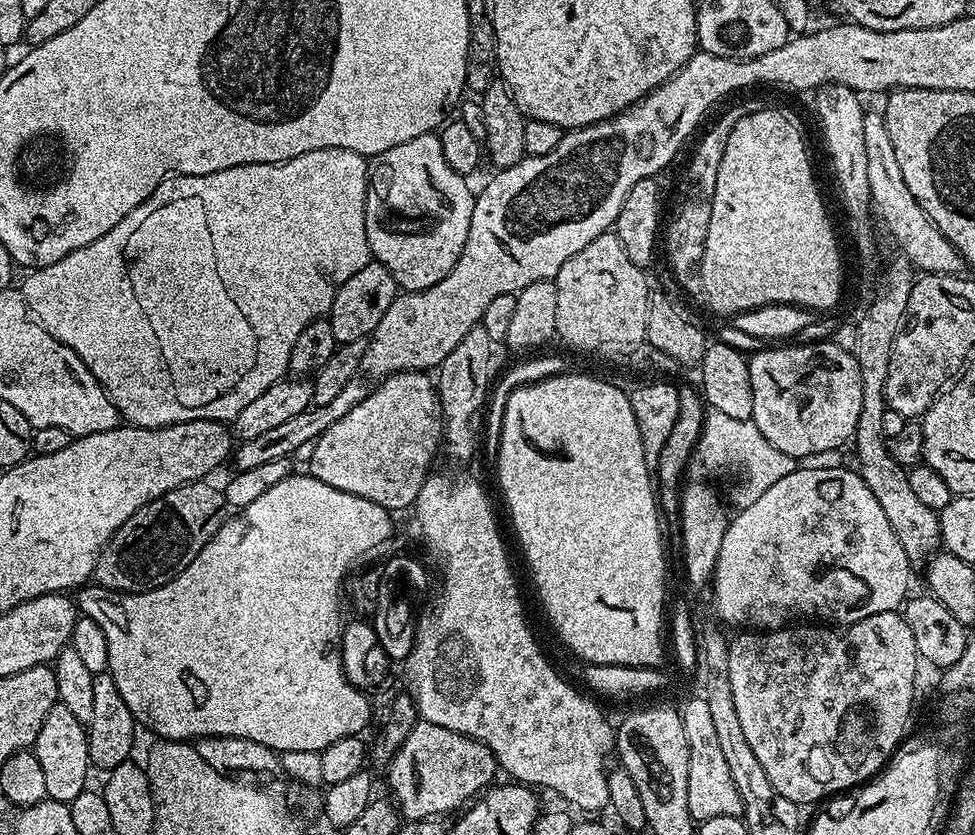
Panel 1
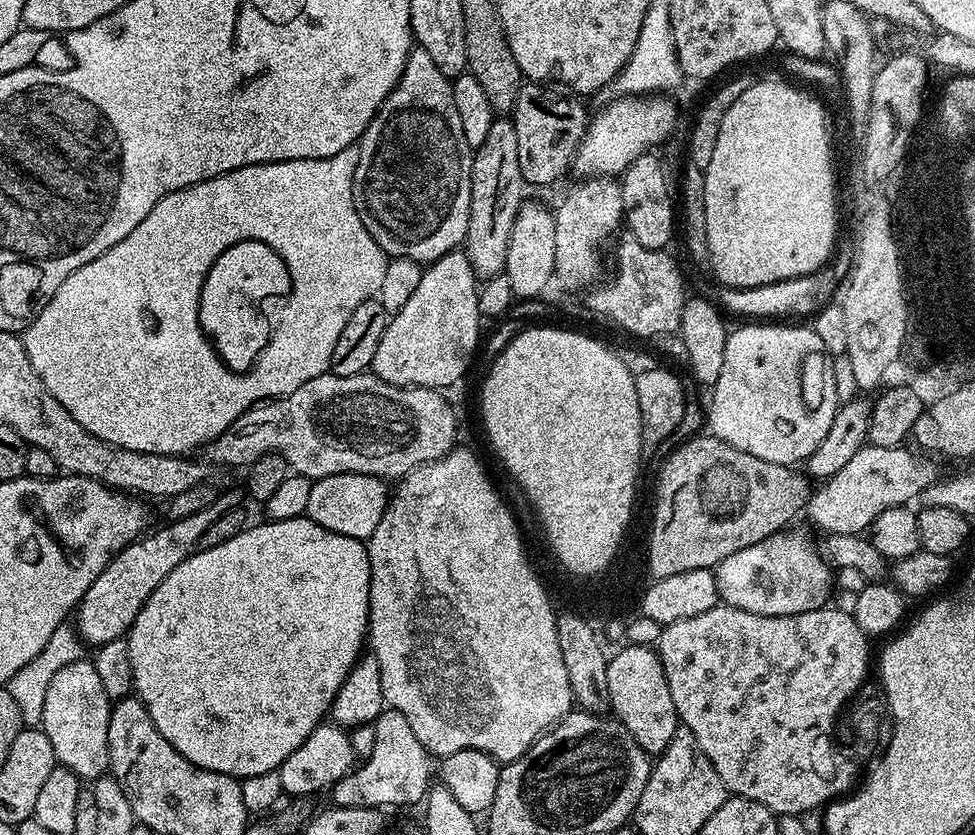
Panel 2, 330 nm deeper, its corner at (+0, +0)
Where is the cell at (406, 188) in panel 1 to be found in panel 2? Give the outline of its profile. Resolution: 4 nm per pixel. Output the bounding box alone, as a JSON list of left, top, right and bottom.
[354,46,474,266]

